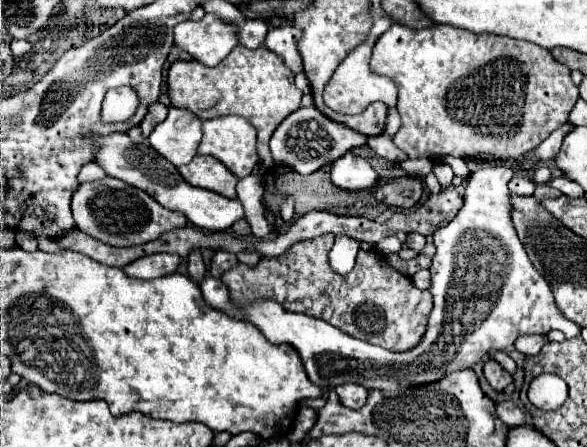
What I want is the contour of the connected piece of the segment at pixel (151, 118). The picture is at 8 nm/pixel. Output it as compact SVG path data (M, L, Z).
M160 101L150 103L150 105L148 105L148 113L146 113L144 121L140 123L140 127L142 127L142 135L148 137L148 135L150 135L150 129L154 129L160 121L164 121L166 115L168 115L168 107L166 107L164 103L160 103Z

